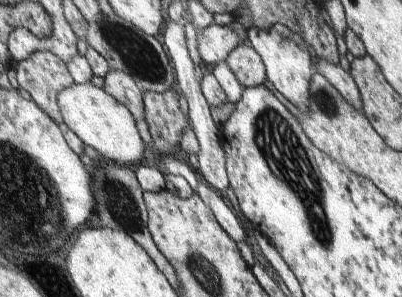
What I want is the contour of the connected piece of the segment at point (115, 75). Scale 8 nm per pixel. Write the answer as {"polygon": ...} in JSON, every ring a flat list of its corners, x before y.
{"polygon":[[111,70,104,78,103,88,132,111,145,143,154,147,155,141,150,135,148,121,146,121,143,91,138,87,134,77,126,71]]}

